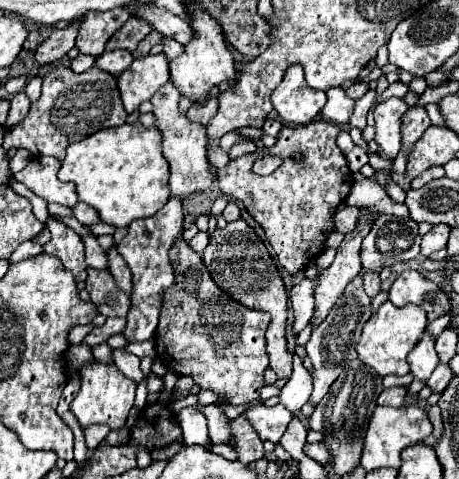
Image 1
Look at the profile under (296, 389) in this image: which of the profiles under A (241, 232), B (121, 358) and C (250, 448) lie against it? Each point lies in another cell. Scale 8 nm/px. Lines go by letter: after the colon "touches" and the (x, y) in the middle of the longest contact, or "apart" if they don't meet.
A: touches (292, 367)
B: apart
C: apart

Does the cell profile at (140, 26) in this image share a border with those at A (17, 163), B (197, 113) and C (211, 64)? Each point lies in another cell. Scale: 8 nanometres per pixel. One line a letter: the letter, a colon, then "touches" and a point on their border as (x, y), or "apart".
A: apart
B: apart
C: apart

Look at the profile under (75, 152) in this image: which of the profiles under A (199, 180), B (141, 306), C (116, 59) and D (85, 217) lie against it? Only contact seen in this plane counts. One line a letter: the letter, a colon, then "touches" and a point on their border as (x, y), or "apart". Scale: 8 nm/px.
A: touches (164, 157)
B: touches (151, 215)
C: apart
D: touches (92, 207)

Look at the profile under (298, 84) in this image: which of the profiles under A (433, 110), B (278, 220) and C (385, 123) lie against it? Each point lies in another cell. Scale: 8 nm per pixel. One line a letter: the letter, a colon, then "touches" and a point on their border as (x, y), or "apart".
A: apart
B: touches (300, 124)
C: apart

